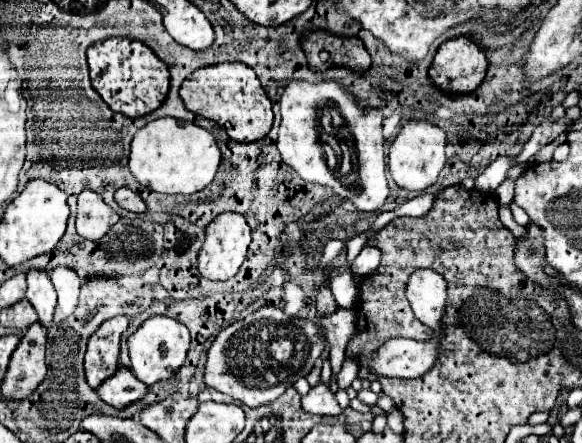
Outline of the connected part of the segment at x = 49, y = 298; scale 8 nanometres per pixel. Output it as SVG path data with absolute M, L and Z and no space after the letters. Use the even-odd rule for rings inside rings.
M32 269L26 275L26 279L28 279L26 299L34 305L38 317L40 317L40 325L50 329L52 327L52 315L54 315L54 309L56 309L54 285L44 271L36 271L36 269Z

